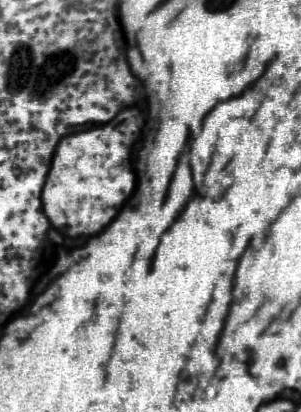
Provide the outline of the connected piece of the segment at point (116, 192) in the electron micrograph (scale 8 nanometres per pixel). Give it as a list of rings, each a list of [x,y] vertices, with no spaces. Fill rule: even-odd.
[[[136,107],[120,111],[114,121],[70,133],[56,145],[52,167],[42,189],[42,207],[50,223],[68,237],[100,233],[118,213],[136,187],[130,165],[130,149],[144,127],[144,117]]]

